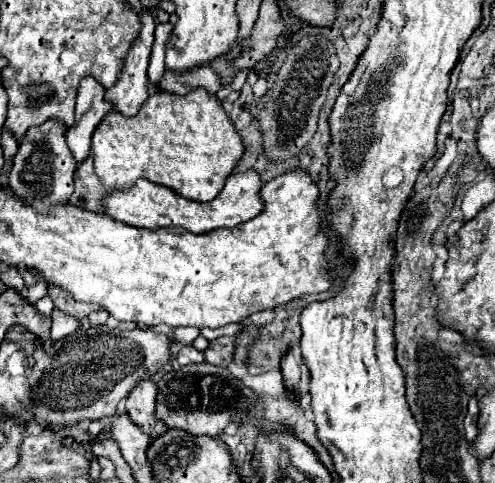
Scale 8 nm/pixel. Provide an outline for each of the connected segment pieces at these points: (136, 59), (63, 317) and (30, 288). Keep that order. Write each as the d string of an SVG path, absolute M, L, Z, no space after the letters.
M144 10L140 16L142 20L142 32L132 50L128 52L126 64L122 68L122 76L116 86L106 90L104 98L114 106L116 112L122 116L134 116L144 100L150 96L146 68L148 68L148 56L154 44L154 20L150 16L150 10Z
M58 308L52 310L52 342L56 340L62 340L64 336L70 336L72 332L76 332L80 328L80 320L66 314L66 312L60 312Z
M24 272L24 282L26 282L24 296L30 304L38 302L40 298L44 298L48 294L48 284L42 276L36 276L34 272Z

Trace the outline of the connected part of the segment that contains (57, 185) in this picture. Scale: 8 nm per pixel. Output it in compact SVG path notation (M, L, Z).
M48 120L38 128L30 128L24 144L14 158L10 172L10 190L20 196L26 204L32 204L38 212L50 212L56 204L68 204L74 192L74 170L76 160L66 146L66 128L58 120Z

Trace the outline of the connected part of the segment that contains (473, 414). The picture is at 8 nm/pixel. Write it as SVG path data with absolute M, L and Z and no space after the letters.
M474 394L470 398L470 404L468 404L468 414L466 414L466 420L464 420L464 430L466 430L466 438L468 442L474 442L476 436L478 436L478 396Z

